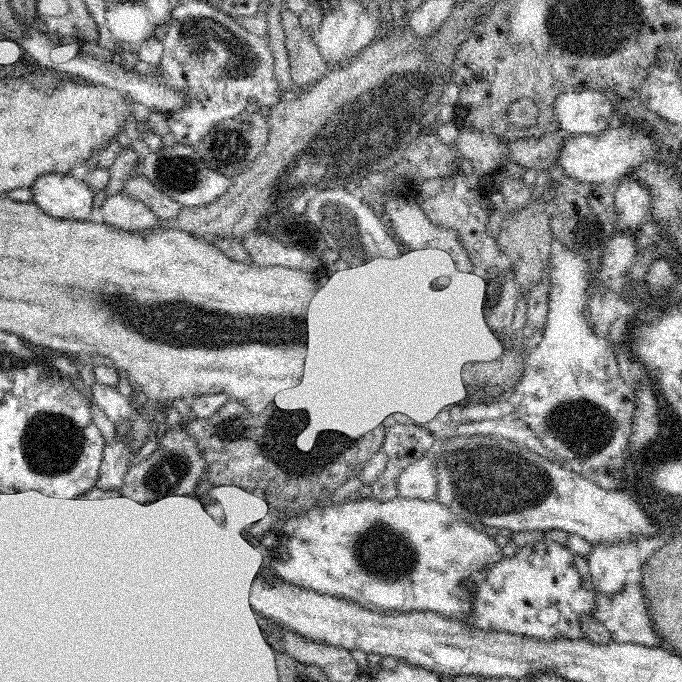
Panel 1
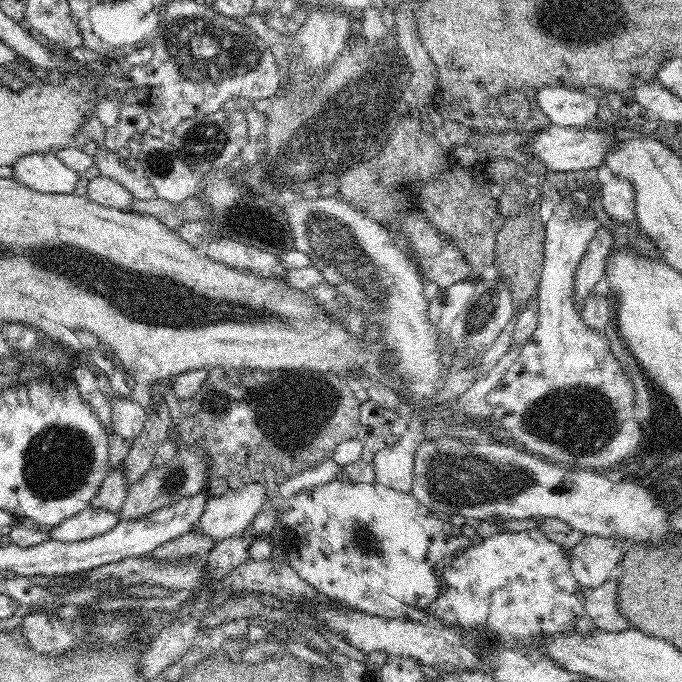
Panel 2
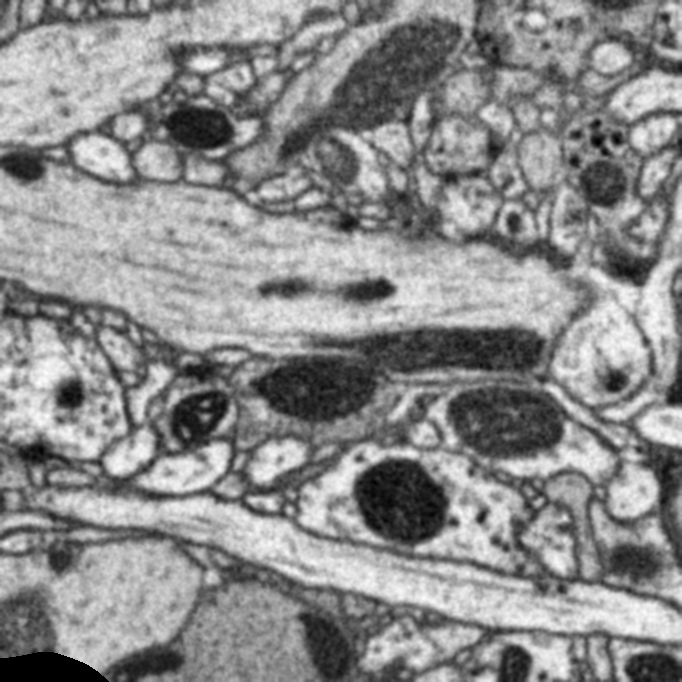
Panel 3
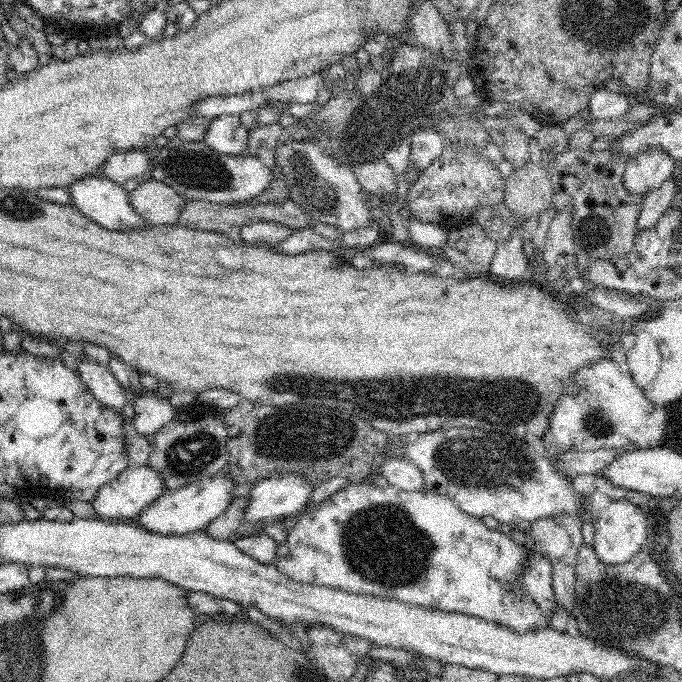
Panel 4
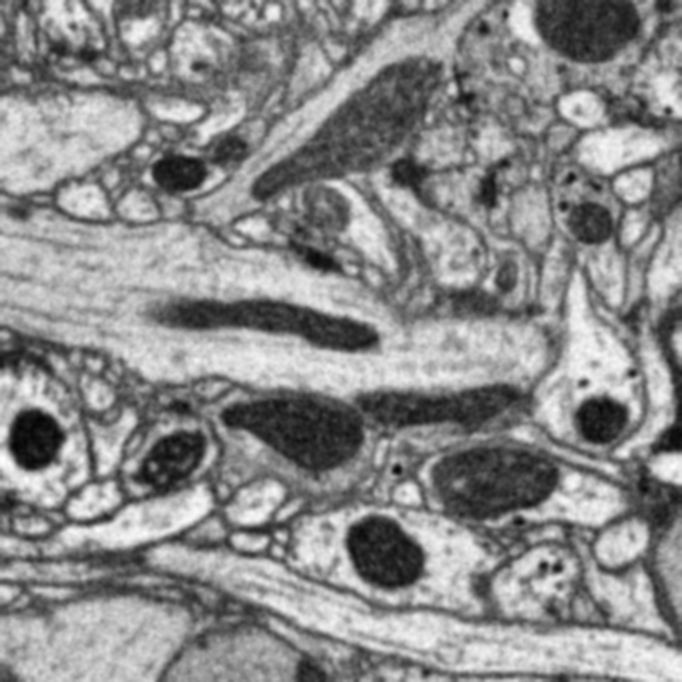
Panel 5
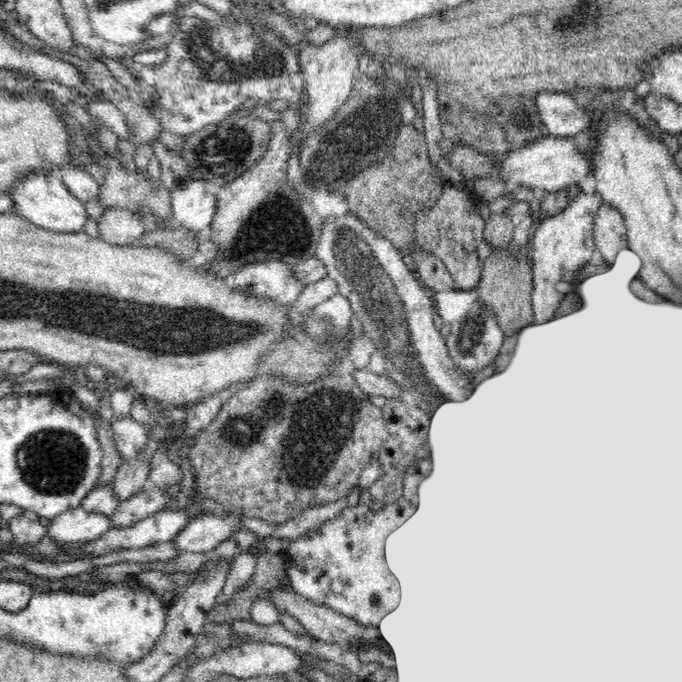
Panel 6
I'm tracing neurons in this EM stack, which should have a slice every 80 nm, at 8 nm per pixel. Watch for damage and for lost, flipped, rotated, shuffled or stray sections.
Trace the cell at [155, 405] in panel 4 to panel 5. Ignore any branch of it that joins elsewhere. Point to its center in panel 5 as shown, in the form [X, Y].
[108, 439]

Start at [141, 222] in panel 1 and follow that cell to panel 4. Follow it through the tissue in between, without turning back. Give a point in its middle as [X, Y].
[155, 202]

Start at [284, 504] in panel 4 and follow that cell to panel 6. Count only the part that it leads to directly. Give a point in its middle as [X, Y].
[202, 535]

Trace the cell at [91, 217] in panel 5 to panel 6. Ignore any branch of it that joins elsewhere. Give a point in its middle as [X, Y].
[46, 201]

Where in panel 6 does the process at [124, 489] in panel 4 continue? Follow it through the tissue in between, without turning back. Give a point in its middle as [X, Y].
[76, 527]

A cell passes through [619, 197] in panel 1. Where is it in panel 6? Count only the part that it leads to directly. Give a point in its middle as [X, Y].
[610, 236]

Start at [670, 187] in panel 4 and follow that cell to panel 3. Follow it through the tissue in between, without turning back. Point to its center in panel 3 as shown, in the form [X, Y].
[656, 170]

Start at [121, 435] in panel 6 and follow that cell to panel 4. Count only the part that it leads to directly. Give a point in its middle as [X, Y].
[101, 381]

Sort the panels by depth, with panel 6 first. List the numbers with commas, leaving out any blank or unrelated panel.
6, 2, 1, 5, 3, 4

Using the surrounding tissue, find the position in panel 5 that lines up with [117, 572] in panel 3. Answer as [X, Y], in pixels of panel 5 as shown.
[102, 622]

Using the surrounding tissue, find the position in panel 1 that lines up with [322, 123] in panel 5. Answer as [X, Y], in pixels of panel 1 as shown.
[323, 125]

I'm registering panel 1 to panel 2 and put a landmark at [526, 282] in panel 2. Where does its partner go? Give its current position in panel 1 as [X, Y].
[526, 292]

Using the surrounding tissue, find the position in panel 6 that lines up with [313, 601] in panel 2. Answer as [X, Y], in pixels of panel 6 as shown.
[306, 613]

